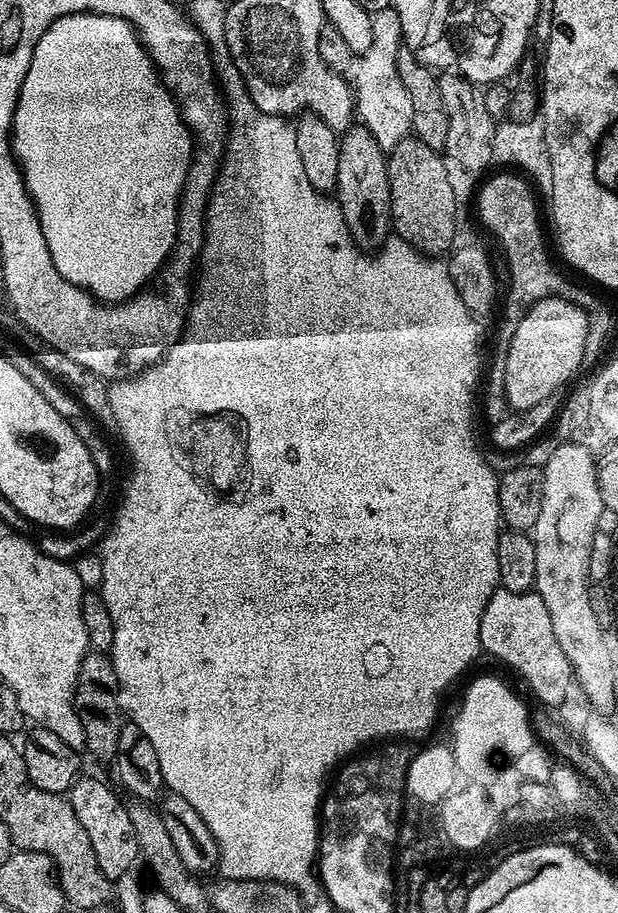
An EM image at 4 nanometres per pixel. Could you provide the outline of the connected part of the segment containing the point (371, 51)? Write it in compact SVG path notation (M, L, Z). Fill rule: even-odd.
M393 7L372 13L370 46L359 53L350 76L354 89L354 112L359 123L378 142L385 154L394 150L398 142L402 142L412 132L414 122L414 106L410 103L410 94L406 94L406 86L402 86L400 66L402 63L402 22Z

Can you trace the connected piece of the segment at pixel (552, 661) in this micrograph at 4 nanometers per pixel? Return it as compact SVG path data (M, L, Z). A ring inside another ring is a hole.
M501 587L489 596L482 614L480 647L485 653L489 652L490 655L497 656L502 663L509 664L532 687L531 695L536 700L541 696L548 701L560 700L560 696L564 696L564 688L573 686L574 673L570 666L570 658L564 656L562 646L555 637L554 622L551 621L550 610L546 608L546 602L534 590L515 592Z

